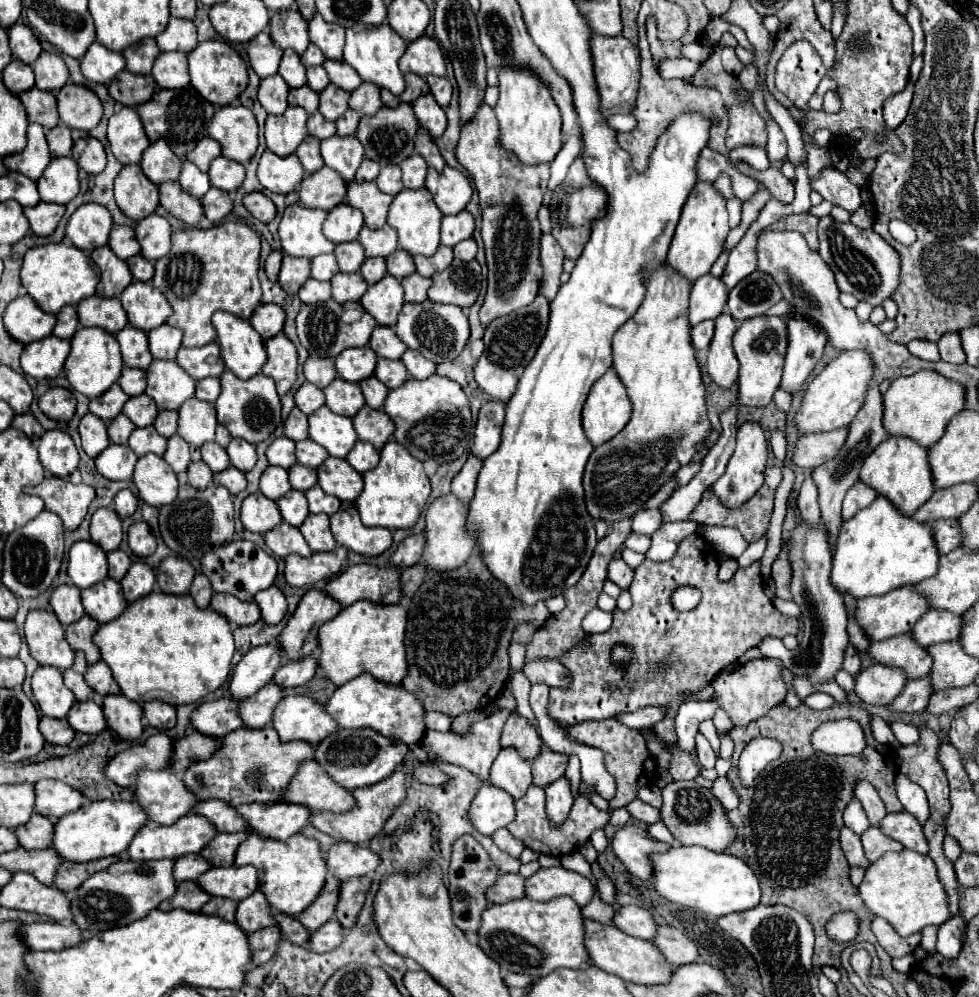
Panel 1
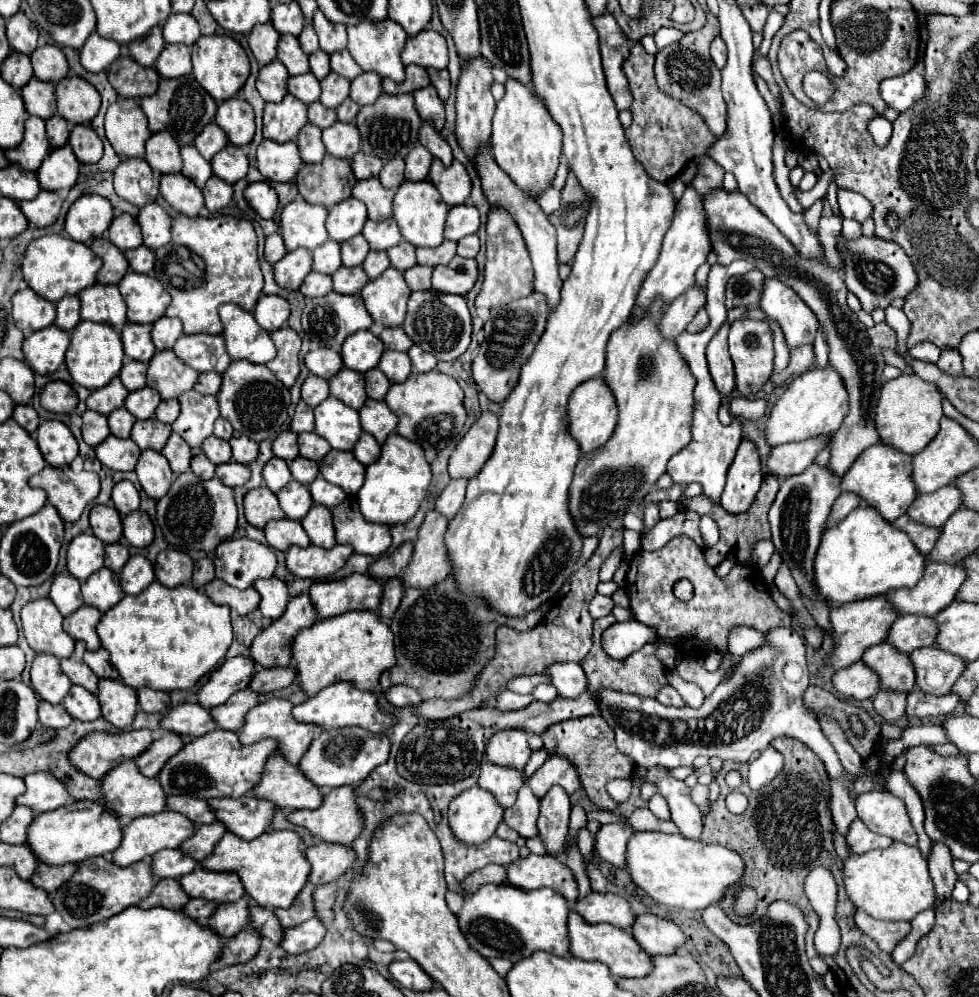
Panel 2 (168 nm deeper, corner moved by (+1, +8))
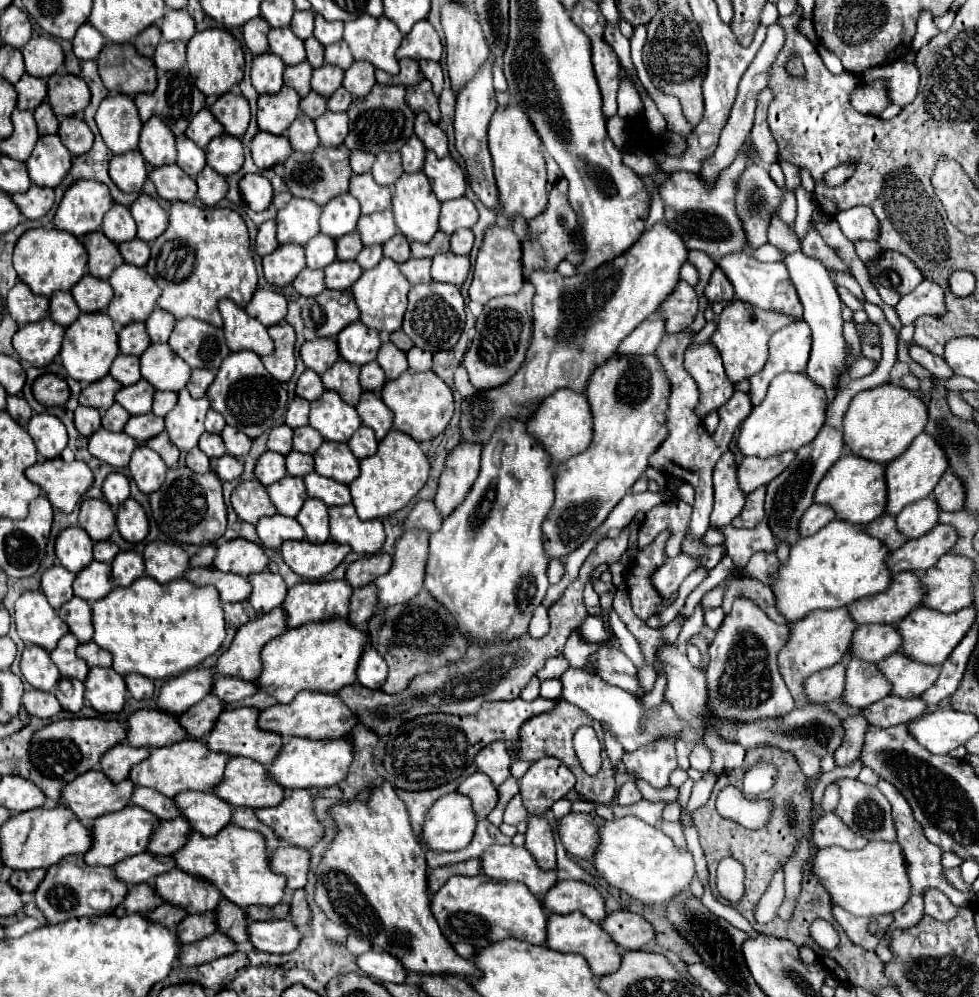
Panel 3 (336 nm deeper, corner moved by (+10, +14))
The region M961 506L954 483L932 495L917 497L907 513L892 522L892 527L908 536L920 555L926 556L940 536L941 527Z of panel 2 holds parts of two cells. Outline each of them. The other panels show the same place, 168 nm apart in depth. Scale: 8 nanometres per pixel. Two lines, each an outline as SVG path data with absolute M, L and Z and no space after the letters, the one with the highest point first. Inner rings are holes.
M951 483L932 495L917 497L907 509L907 516L922 527L941 529L960 506L960 493Z
M907 513L893 521L892 527L900 532L904 532L904 535L908 536L912 545L915 546L916 551L926 557L933 549L933 546L935 546L935 542L941 533L939 528L920 526L914 520L911 520Z

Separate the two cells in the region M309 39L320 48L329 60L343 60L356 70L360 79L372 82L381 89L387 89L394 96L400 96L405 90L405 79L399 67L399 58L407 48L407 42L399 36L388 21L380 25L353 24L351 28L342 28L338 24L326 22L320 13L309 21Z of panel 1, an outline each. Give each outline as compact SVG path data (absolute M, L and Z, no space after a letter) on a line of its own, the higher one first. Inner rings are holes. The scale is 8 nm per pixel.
M320 13L309 21L309 39L329 60L343 60L345 28L326 22Z
M388 21L380 25L353 24L345 29L343 61L356 70L360 79L372 82L381 89L387 89L394 96L400 96L405 90L405 79L399 67L399 58L403 56L407 42L399 36Z

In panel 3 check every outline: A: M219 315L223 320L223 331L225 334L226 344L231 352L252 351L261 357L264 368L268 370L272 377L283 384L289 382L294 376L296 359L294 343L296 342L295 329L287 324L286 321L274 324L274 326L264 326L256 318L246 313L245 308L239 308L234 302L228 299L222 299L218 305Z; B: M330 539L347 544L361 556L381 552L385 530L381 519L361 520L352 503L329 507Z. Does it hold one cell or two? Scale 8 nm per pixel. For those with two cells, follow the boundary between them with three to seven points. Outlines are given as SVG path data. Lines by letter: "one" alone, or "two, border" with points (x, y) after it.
A: two, border (267, 327), (267, 333), (272, 341), (273, 349), (261, 357)
B: one

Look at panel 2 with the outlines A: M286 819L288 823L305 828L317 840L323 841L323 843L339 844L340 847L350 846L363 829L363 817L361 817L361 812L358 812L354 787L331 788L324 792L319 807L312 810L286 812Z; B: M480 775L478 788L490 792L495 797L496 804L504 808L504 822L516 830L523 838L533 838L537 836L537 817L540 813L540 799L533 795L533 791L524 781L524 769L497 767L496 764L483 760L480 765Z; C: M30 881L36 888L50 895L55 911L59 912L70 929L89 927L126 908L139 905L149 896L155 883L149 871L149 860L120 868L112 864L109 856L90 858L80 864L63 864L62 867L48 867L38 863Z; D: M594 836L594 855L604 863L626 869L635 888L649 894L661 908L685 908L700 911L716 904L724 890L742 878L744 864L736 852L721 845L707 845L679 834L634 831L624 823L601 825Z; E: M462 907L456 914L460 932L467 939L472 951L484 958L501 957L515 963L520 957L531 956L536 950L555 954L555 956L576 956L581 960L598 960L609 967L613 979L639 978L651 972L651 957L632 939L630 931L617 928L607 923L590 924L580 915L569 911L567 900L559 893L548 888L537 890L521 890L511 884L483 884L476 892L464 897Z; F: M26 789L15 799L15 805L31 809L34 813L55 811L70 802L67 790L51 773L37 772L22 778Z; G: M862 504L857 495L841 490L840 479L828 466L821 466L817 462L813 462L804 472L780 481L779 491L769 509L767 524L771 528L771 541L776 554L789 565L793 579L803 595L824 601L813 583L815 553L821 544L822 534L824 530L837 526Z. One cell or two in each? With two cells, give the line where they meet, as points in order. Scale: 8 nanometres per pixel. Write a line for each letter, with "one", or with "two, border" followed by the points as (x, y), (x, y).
A: one
B: two, border (524, 782), (520, 786), (514, 802), (504, 811)
C: two, border (76, 864), (71, 875), (51, 895)
D: two, border (634, 831), (627, 838), (626, 842), (625, 868)
E: two, border (570, 911), (566, 921), (569, 953)
F: one
G: two, border (842, 491), (831, 504), (823, 526), (824, 529)

